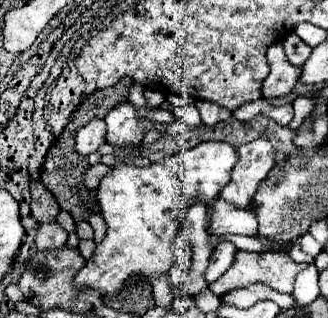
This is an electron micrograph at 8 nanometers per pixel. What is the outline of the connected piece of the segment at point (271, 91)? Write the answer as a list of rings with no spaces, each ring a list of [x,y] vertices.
[[[275,43],[267,49],[267,59],[269,59],[269,65],[271,65],[271,73],[263,81],[263,97],[271,99],[271,97],[289,95],[293,91],[297,79],[301,77],[301,69],[293,67],[287,61],[281,43]]]

